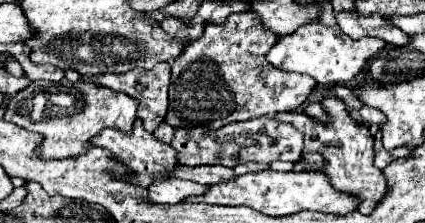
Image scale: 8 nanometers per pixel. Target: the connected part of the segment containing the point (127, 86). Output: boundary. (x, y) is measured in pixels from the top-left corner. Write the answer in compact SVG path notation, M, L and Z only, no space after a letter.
M163 62L151 70L129 70L127 74L99 74L81 76L85 82L103 84L111 90L125 92L139 100L139 118L147 132L153 132L167 114L169 106L169 78L171 64Z

